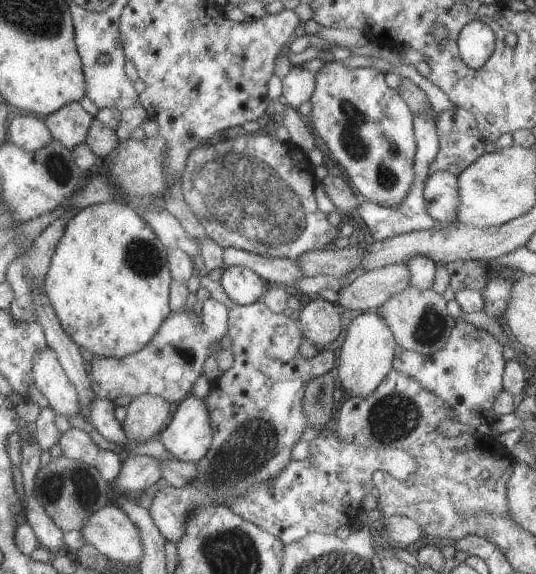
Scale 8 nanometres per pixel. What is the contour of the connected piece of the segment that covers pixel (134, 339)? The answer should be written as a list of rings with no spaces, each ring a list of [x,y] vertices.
[[[104,202],[80,210],[68,222],[45,279],[45,292],[66,333],[79,346],[94,355],[120,359],[146,347],[173,312],[173,278],[168,247],[153,227],[125,202]]]

